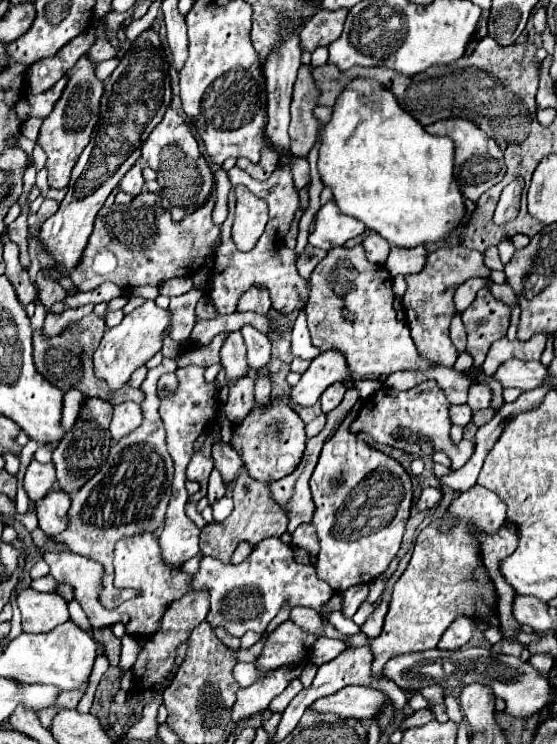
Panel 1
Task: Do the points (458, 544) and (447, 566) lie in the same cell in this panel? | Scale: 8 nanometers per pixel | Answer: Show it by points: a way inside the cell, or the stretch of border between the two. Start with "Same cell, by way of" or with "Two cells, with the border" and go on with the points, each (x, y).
Same cell, by way of (451, 556)

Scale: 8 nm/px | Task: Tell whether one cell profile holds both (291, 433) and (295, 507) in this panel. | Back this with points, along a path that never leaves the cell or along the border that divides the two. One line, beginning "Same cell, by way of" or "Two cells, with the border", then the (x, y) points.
Two cells, with the border (268, 484), (272, 483), (272, 481), (279, 481), (296, 470), (296, 467), (298, 467), (302, 460), (307, 439)

